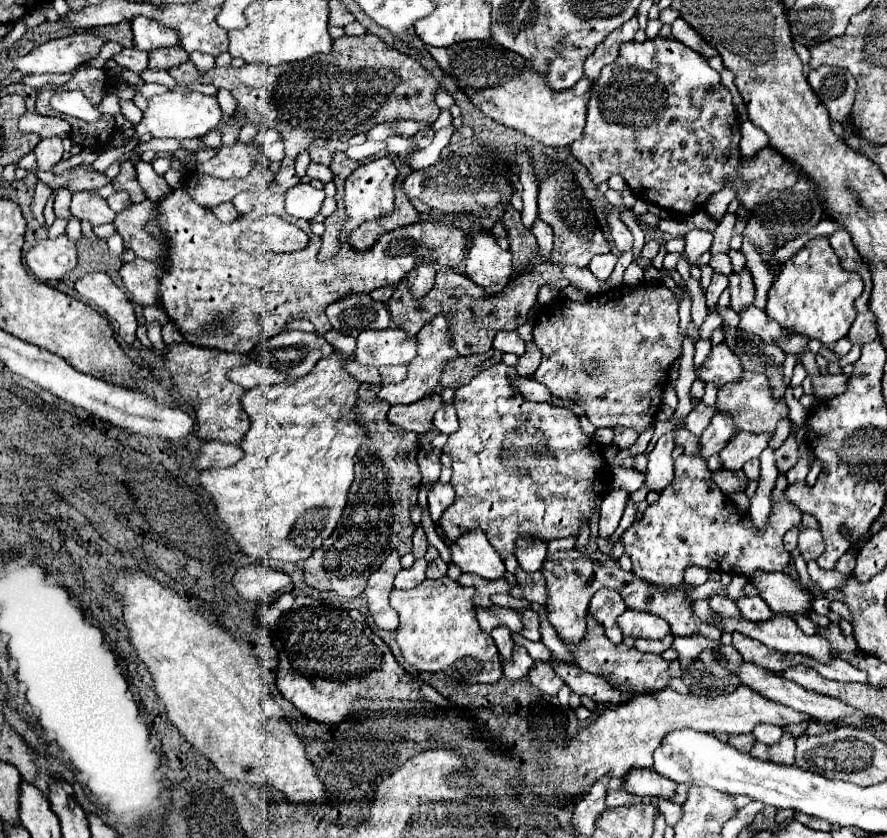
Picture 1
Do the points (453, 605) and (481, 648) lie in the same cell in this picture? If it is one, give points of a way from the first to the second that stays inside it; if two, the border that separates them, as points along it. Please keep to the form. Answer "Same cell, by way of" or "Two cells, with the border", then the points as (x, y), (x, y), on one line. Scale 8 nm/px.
Same cell, by way of (477, 648)

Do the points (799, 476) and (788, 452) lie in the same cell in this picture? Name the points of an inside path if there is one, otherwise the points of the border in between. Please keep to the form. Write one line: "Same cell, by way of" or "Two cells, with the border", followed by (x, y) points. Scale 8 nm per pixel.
Two cells, with the border (789, 485), (788, 479), (786, 478), (786, 472), (788, 472), (788, 470), (791, 470), (798, 463), (799, 457), (801, 455)

